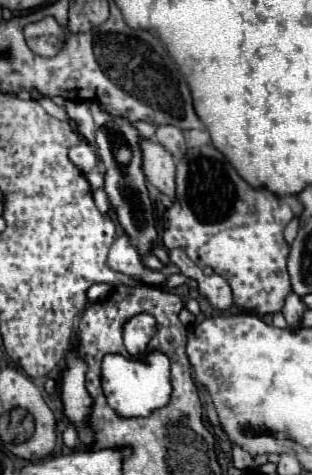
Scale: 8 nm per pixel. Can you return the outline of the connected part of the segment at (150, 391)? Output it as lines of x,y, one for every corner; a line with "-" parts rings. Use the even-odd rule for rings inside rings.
153,351
143,359
127,359
123,355
107,355
103,359
103,391
107,403
123,417
147,417
151,411
165,407
171,401
169,359
161,351

